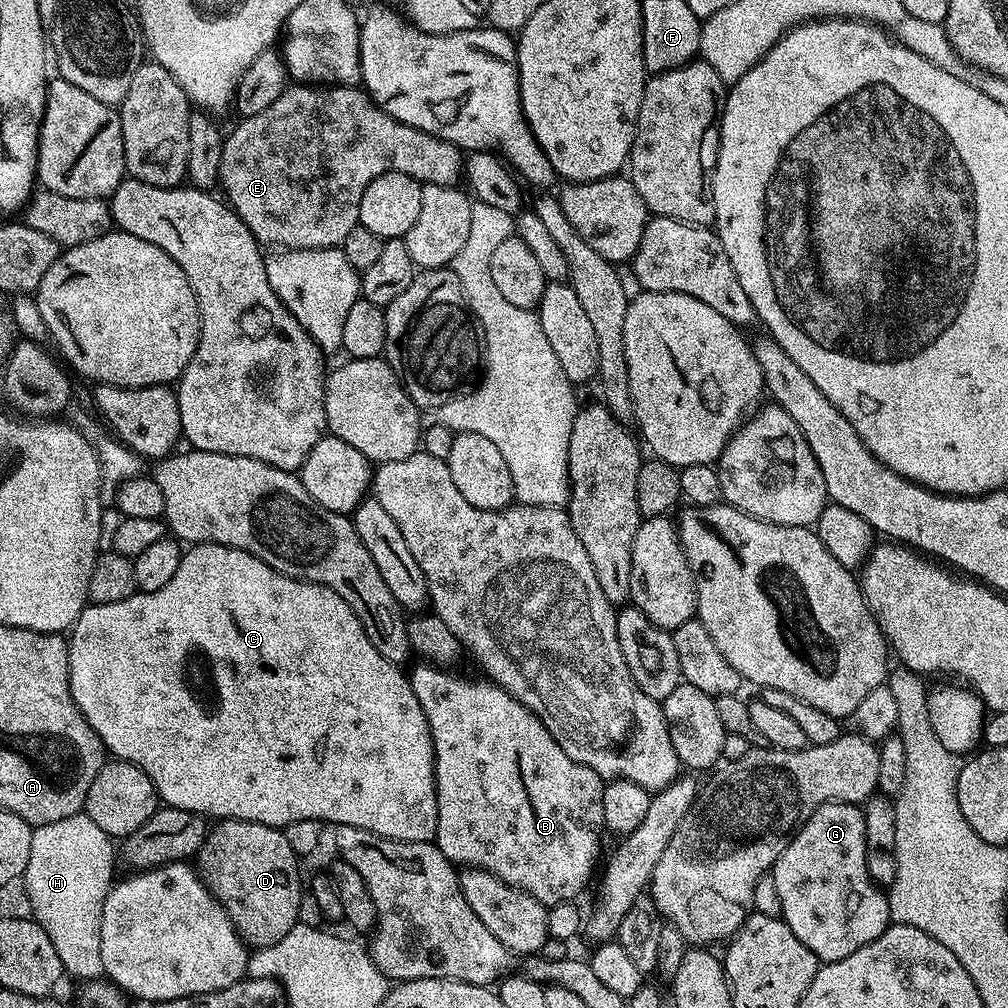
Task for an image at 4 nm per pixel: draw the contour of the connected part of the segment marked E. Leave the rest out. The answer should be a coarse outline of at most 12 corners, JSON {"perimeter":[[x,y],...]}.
{"perimeter":[[289,86],[224,138],[261,246],[343,245],[366,186],[461,149],[356,86]]}

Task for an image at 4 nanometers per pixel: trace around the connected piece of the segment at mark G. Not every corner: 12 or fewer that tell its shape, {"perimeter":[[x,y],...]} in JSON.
{"perimeter":[[814,810],[770,874],[821,962],[888,928],[864,813]]}

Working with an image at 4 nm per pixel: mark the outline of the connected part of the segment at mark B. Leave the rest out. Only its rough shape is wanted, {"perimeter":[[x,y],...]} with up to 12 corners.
{"perimeter":[[420,662],[435,845],[575,901],[605,781],[518,698]]}

